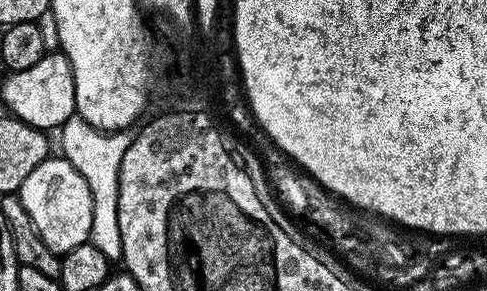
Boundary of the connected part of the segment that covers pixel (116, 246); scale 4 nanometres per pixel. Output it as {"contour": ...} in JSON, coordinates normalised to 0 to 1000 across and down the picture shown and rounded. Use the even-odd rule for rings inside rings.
{"contour":[[[164,399],[142,402],[123,447],[127,467],[125,536],[172,608],[185,646],[185,722],[189,787],[183,832],[211,863],[230,904],[248,893],[253,835],[246,828],[246,753],[242,749],[242,632],[246,560],[255,519],[263,519],[271,471],[259,450],[211,450],[189,436]]]}

